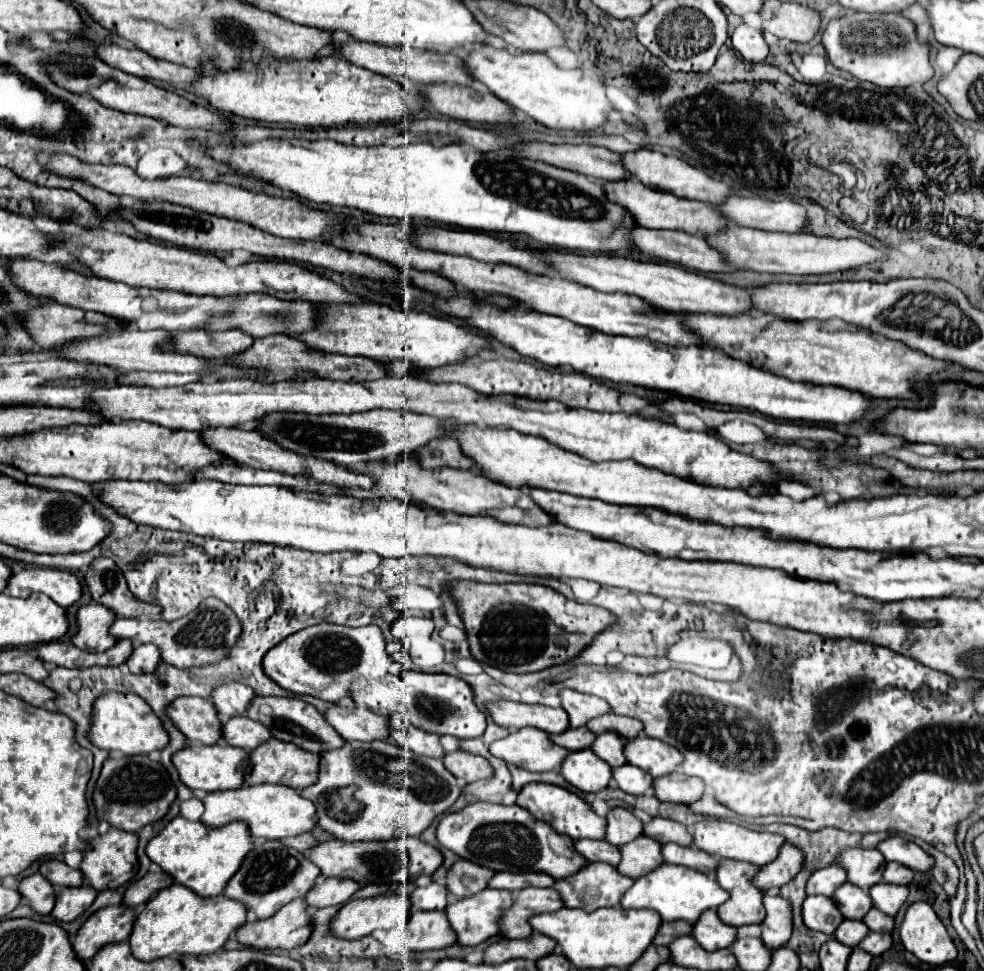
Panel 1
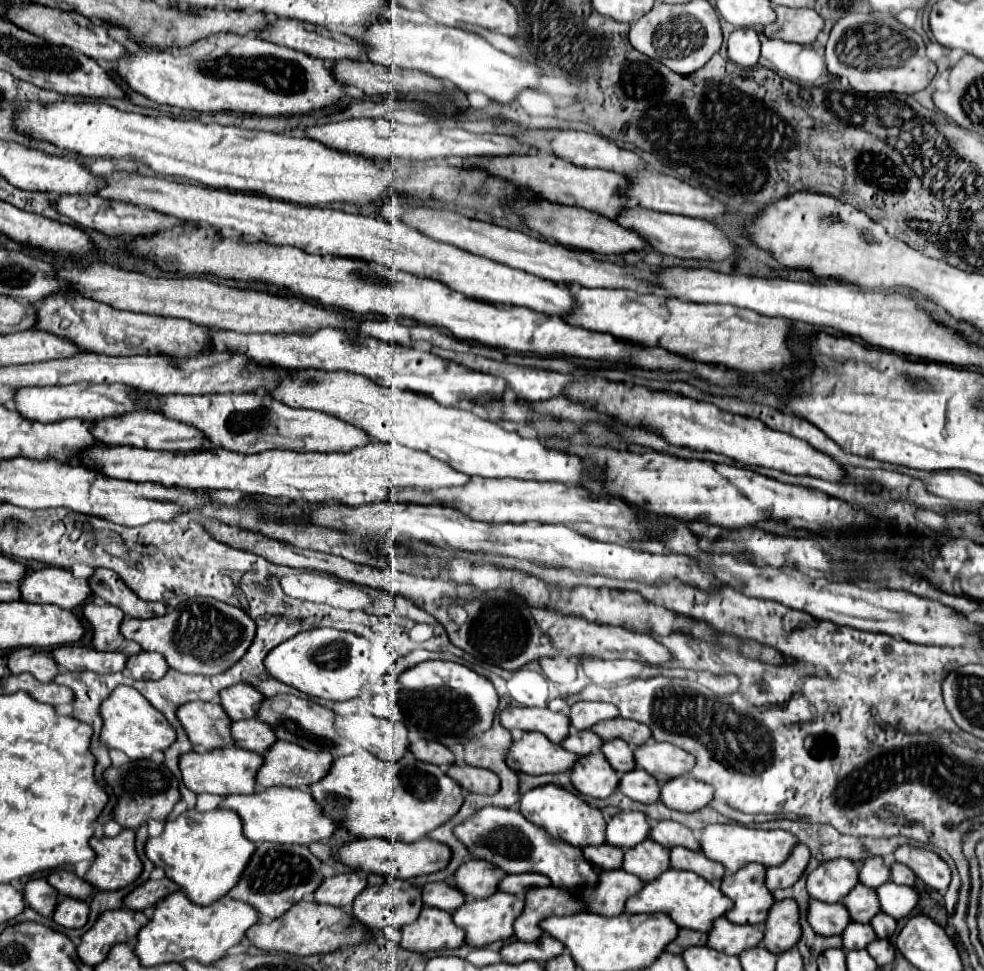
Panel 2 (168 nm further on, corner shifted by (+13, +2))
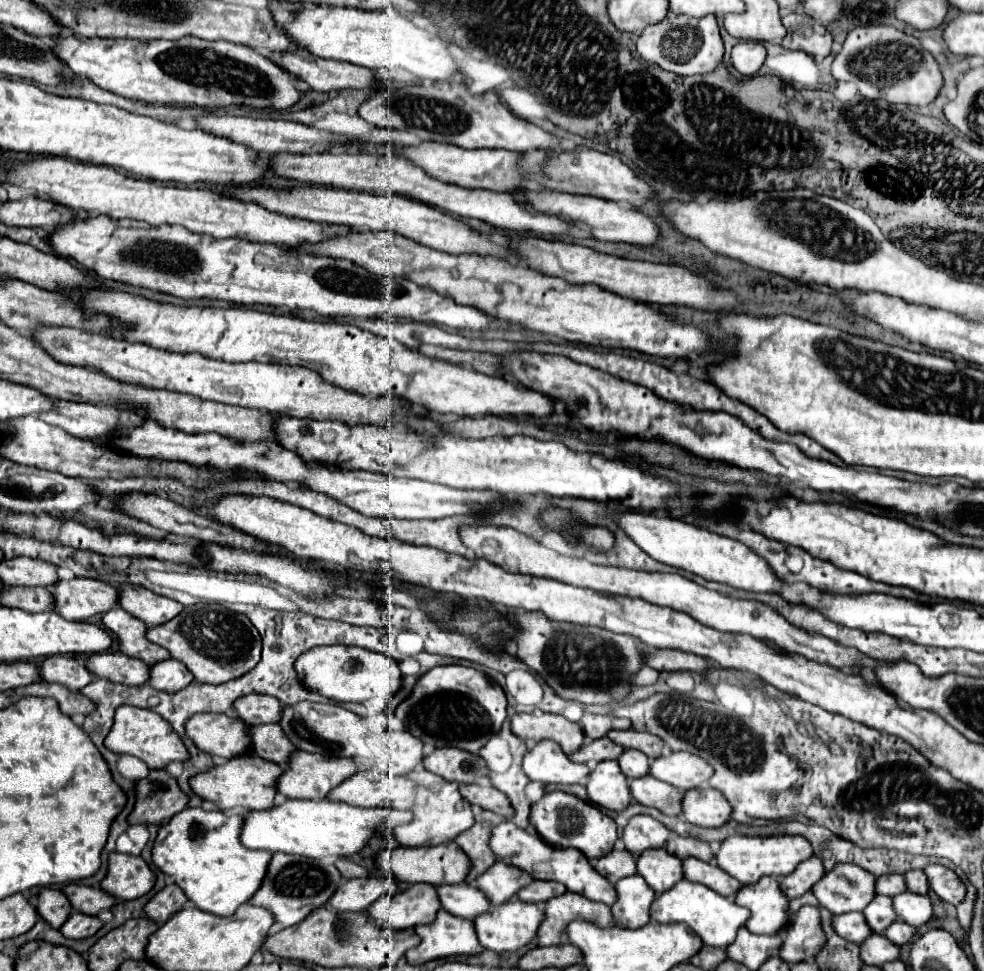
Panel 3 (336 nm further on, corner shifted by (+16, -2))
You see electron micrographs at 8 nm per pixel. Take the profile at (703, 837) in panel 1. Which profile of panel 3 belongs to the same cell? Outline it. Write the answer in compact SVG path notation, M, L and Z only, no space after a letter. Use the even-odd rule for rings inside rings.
M730 836L720 844L720 850L716 852L716 864L746 884L756 884L762 876L774 876L784 878L796 870L796 866L804 860L808 860L814 854L812 844L802 836Z

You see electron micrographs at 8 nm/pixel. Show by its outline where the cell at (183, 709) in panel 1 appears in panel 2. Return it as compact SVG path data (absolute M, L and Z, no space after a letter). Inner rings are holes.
M187 702L175 710L177 720L181 722L189 740L205 750L229 746L231 718L223 712L219 704L211 702Z

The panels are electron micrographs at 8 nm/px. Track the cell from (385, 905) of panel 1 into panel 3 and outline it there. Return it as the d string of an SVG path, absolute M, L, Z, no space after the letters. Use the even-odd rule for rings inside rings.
M412 884L412 888L398 892L396 896L382 896L372 908L368 908L368 914L378 926L404 930L434 922L440 908L436 886Z

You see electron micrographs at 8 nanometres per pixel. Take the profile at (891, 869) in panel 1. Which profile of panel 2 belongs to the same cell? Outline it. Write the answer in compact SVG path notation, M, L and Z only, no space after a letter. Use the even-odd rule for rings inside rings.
M895 862L895 864L891 866L891 882L895 882L895 884L905 884L905 886L913 886L915 874L913 874L905 864Z

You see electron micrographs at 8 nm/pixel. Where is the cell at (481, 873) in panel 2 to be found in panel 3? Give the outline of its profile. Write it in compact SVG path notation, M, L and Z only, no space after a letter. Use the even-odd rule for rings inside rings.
M498 860L492 868L488 868L476 880L478 888L488 896L488 900L494 906L504 904L506 900L514 898L520 892L520 888L524 888L532 882L534 882L534 878L528 872L524 872L512 864L506 864L502 860Z

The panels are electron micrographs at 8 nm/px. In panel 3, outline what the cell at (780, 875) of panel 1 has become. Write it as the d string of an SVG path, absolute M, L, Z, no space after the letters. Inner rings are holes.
M812 856L808 860L804 860L804 864L800 864L800 868L796 868L796 872L792 872L792 876L786 876L784 880L780 880L780 886L788 898L800 898L808 890L812 890L812 886L824 874L826 874L826 870L824 870L822 860L818 856Z

